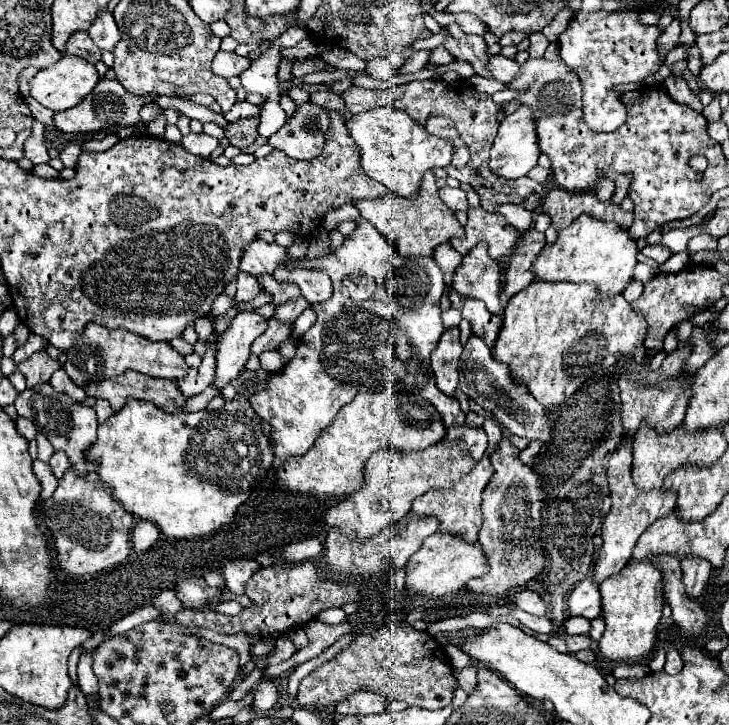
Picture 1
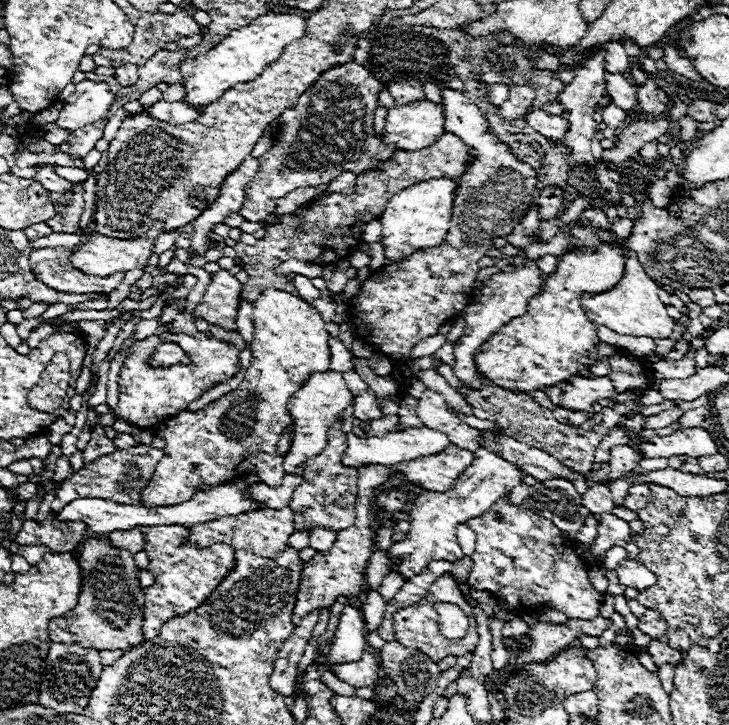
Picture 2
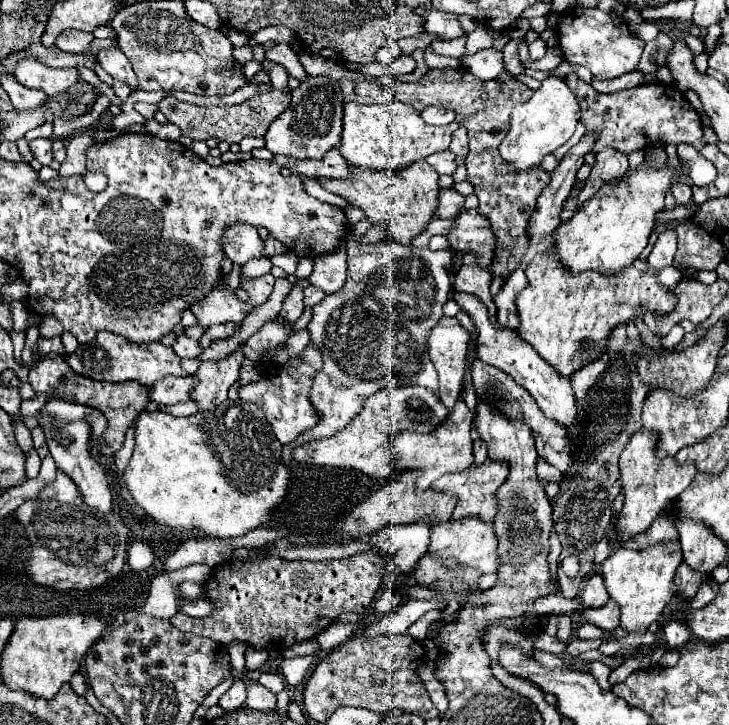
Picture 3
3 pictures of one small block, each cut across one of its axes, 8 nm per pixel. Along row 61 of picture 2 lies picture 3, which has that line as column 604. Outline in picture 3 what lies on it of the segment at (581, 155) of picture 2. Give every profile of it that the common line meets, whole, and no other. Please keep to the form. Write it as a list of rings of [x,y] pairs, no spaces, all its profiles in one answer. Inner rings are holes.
[[[594,574],[594,576],[586,582],[586,586],[584,586],[582,596],[580,596],[580,602],[582,602],[586,608],[600,608],[600,606],[604,606],[608,600],[610,600],[610,596],[608,596],[608,592],[606,592],[606,588],[604,588],[602,576],[600,576],[600,574]]]

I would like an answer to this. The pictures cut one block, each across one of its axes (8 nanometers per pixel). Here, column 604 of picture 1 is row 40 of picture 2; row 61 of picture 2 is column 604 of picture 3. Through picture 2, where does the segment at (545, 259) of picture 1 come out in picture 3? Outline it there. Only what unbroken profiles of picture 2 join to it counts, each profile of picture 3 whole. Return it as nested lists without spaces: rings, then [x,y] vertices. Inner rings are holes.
[[[646,164],[620,182],[604,184],[600,192],[586,200],[568,222],[562,222],[554,230],[552,248],[560,264],[572,274],[598,272],[604,276],[614,276],[630,266],[646,248],[656,212],[664,208],[664,194],[670,184],[672,170],[668,166],[662,170],[652,170]]]

